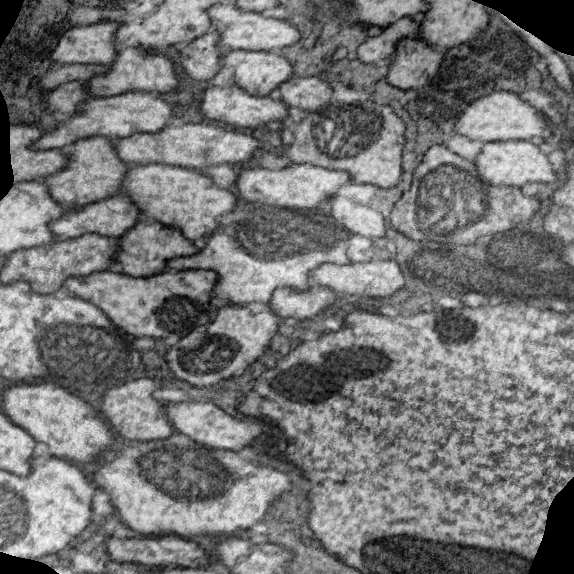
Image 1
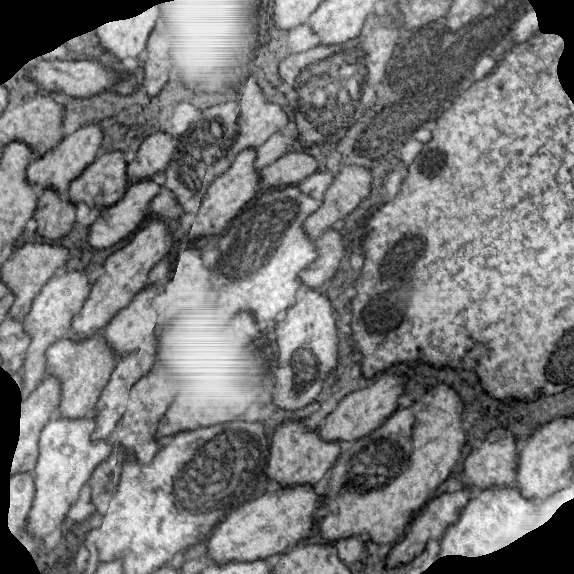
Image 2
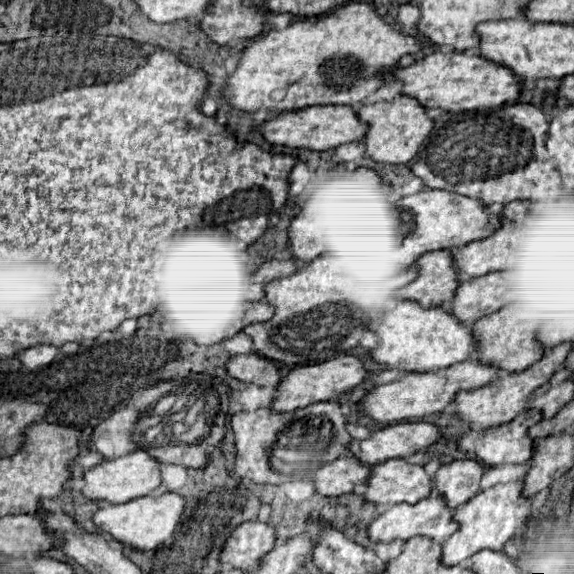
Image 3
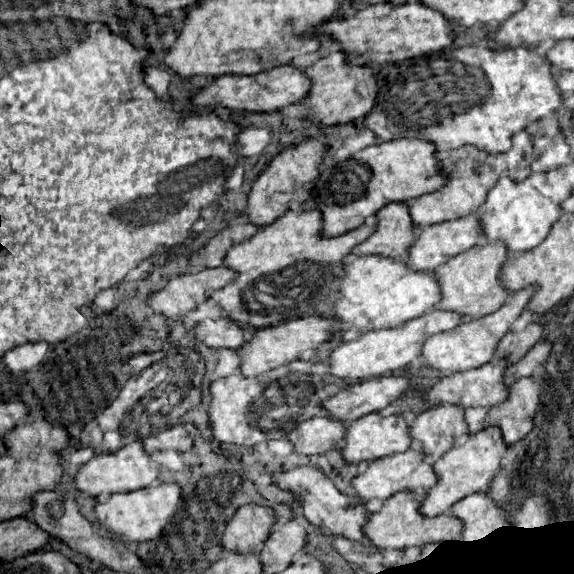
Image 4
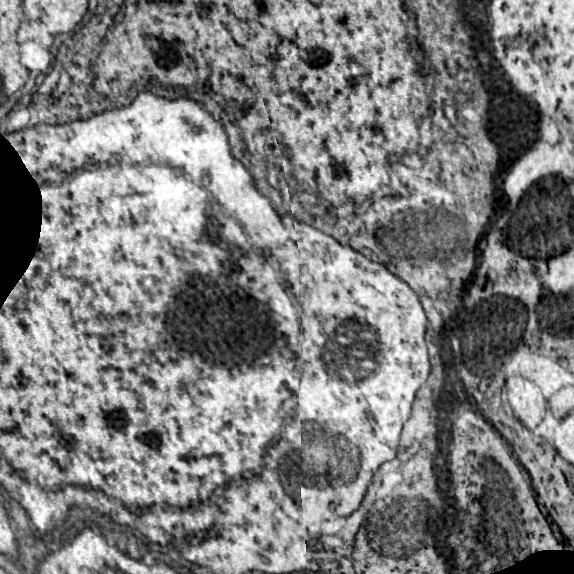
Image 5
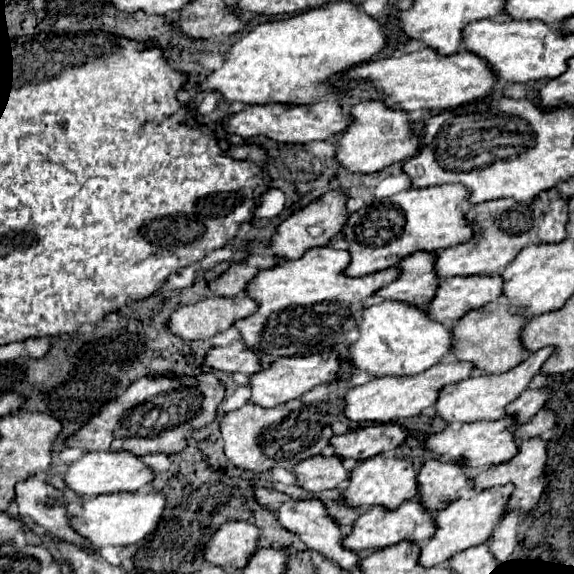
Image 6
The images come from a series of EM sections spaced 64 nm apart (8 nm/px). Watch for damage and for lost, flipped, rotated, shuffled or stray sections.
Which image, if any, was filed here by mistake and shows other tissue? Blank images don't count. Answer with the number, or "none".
5

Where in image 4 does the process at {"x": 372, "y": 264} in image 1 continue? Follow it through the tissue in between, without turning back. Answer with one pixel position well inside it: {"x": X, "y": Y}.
{"x": 184, "y": 293}

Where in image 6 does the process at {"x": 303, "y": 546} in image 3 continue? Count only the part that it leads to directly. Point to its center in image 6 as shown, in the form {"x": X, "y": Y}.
{"x": 268, "y": 565}

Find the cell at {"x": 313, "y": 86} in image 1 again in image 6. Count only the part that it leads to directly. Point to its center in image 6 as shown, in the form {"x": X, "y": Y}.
{"x": 320, "y": 473}

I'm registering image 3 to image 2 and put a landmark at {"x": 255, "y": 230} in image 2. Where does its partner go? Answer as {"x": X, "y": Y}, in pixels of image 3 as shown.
{"x": 325, "y": 336}

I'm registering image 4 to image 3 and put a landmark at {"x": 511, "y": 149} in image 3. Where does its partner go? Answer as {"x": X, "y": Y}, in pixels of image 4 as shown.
{"x": 469, "y": 89}

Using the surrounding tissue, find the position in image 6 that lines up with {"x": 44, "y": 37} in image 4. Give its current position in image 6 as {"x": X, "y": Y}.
{"x": 101, "y": 47}

